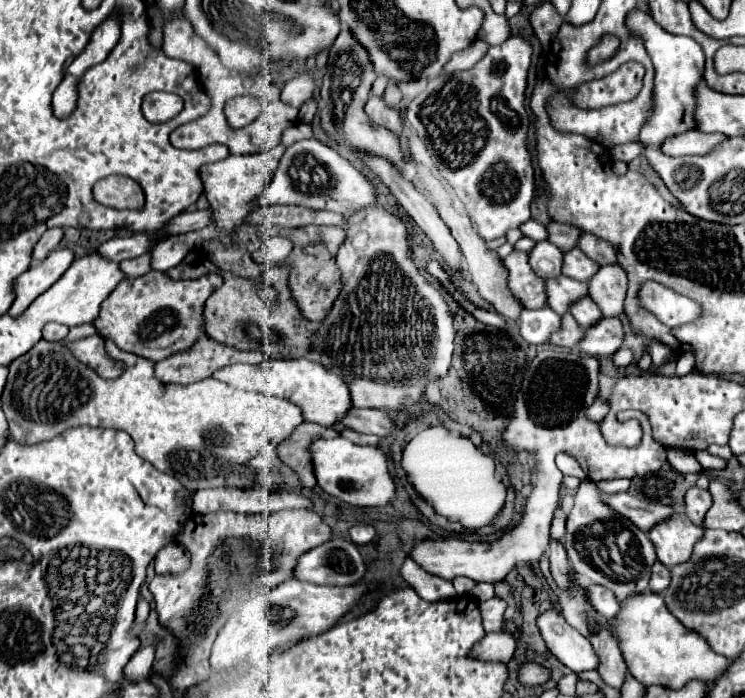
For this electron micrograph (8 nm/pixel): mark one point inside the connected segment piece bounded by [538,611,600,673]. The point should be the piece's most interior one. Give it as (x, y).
(564, 642)

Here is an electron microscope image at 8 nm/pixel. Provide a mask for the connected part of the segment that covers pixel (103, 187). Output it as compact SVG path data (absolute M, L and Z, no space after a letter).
M112 175L106 179L100 179L94 185L94 197L102 201L108 207L118 207L118 209L130 209L130 207L142 207L144 195L142 189L132 179Z

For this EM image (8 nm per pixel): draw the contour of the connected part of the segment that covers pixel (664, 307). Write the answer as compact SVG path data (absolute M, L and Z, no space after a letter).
M656 281L644 283L644 287L640 291L640 301L642 301L642 307L646 307L652 315L656 315L668 327L692 323L702 313L700 305L696 301L692 301L690 297L680 295Z

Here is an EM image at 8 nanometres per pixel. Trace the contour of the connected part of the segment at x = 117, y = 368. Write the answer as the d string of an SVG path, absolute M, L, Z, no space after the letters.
M100 335L78 339L72 343L66 343L66 349L86 367L96 371L104 379L116 379L124 373L124 363L110 359L110 355L104 349L104 339Z

